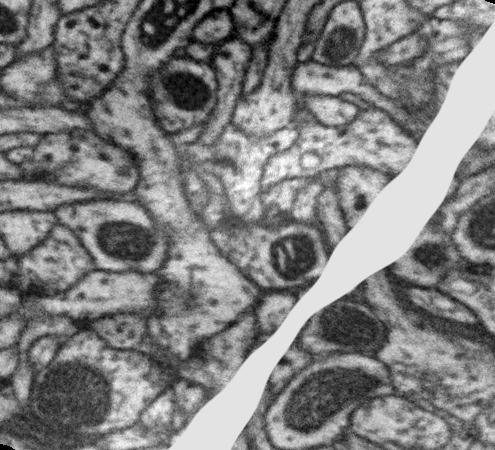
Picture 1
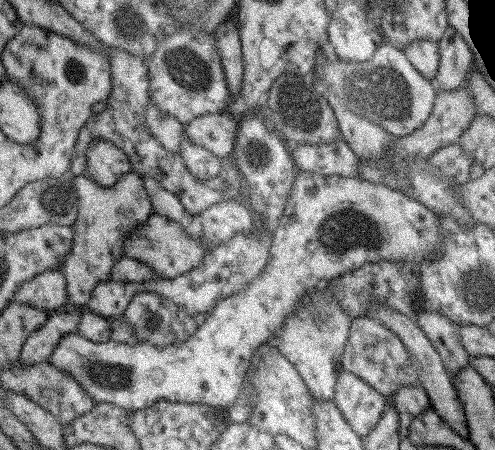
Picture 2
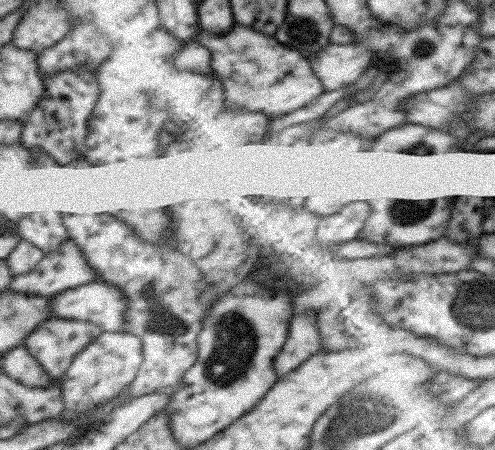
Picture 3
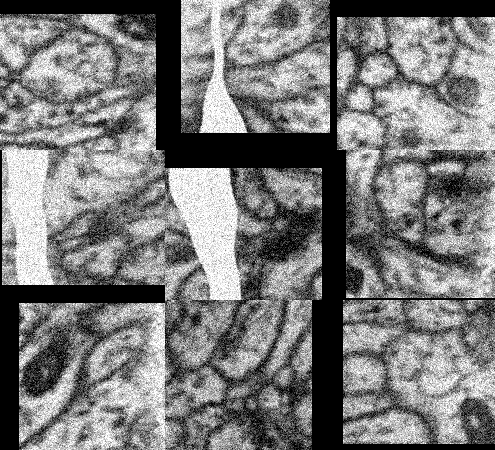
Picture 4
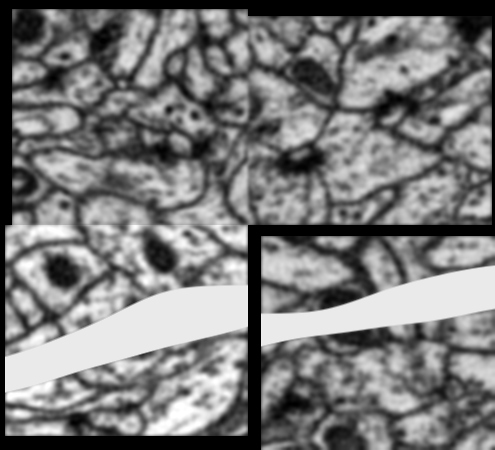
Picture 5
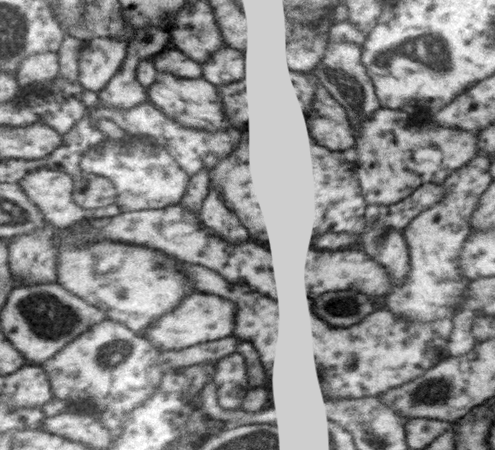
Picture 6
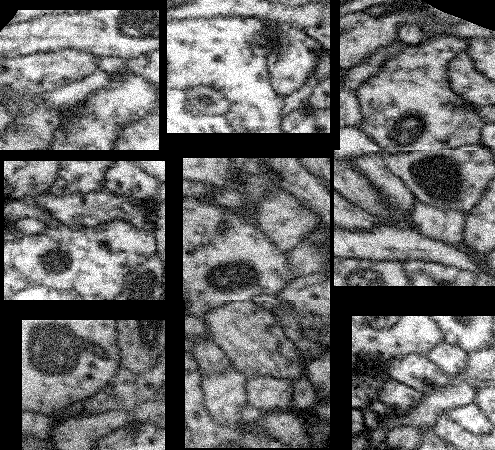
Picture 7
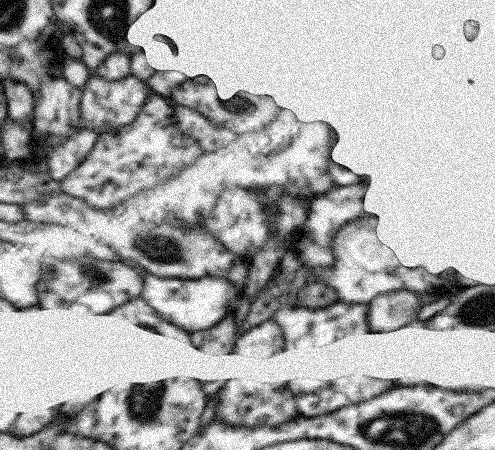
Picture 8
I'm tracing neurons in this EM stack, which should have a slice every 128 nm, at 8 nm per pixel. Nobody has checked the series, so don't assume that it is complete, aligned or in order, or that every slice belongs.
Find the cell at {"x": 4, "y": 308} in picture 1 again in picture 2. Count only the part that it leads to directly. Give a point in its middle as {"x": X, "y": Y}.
{"x": 428, "y": 425}

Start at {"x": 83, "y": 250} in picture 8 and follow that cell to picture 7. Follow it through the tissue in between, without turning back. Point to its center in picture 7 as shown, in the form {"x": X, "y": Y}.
{"x": 444, "y": 225}

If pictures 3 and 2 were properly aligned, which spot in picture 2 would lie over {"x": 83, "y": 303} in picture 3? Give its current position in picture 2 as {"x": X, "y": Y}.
{"x": 323, "y": 386}

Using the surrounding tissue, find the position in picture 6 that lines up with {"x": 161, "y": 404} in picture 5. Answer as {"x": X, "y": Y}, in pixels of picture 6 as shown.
{"x": 133, "y": 411}

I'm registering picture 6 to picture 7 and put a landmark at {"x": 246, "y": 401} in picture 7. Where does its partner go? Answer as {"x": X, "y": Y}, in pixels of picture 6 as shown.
{"x": 189, "y": 51}

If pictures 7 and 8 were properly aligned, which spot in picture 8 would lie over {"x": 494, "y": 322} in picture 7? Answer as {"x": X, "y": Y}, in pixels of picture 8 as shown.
{"x": 0, "y": 208}

